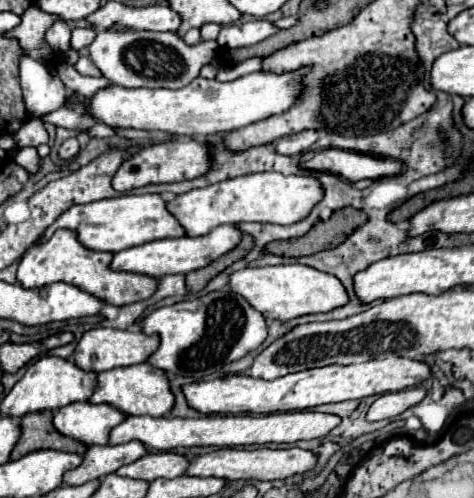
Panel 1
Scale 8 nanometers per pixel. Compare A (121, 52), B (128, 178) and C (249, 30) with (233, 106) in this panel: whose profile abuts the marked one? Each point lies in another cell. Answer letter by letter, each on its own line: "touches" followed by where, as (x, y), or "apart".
A: touches (156, 87)
B: touches (190, 136)
C: apart

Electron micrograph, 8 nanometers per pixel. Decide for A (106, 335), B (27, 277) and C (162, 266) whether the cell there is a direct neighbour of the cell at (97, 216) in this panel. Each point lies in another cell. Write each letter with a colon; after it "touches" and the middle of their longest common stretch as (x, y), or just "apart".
A: apart
B: touches (77, 241)
C: touches (149, 241)

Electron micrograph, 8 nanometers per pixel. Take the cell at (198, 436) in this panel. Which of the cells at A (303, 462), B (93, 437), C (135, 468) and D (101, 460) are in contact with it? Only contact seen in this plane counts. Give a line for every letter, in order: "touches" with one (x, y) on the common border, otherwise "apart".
A: touches (232, 446)
B: touches (113, 428)
C: touches (160, 451)
D: touches (130, 441)

